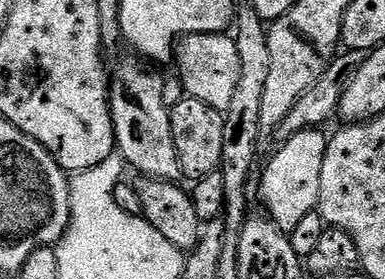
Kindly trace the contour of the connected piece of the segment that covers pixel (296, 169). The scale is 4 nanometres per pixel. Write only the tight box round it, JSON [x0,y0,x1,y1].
[262,127,327,234]

